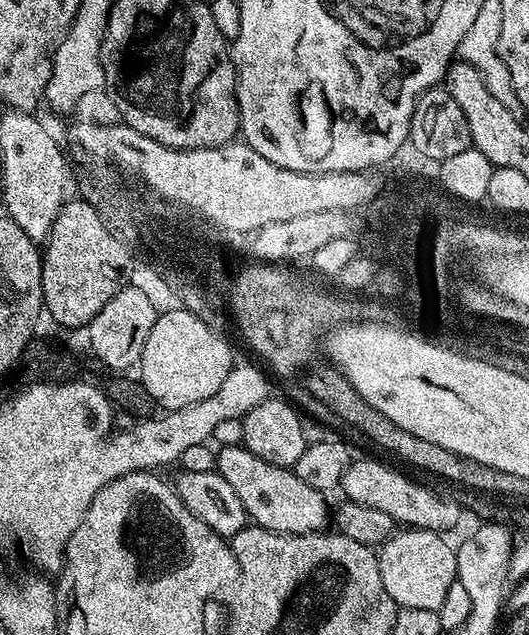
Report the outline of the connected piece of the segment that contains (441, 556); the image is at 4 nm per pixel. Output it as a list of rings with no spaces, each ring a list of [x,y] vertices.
[[[407,527],[395,531],[377,549],[380,578],[384,578],[384,590],[401,607],[438,611],[440,602],[448,594],[448,586],[458,578],[457,551],[446,541],[445,535],[423,528]]]

